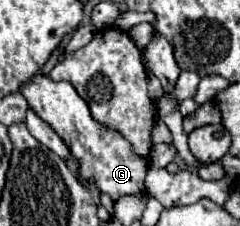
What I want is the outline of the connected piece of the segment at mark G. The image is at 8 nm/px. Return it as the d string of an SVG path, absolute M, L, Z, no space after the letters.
M34 75L26 85L20 87L20 93L26 97L28 107L34 109L34 113L62 137L78 165L78 173L82 179L94 181L102 193L108 193L112 197L112 201L146 191L144 177L150 169L148 159L134 155L132 145L124 139L122 133L94 121L88 103L76 93L72 83L56 83L48 75Z

